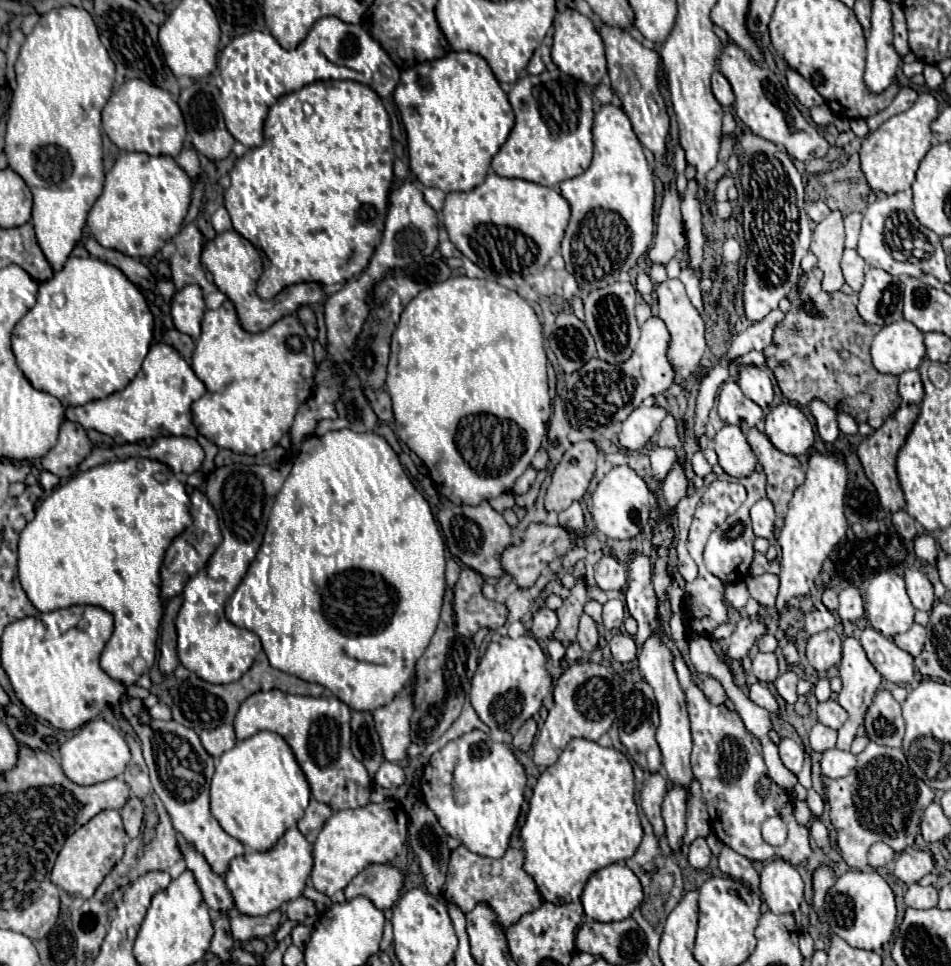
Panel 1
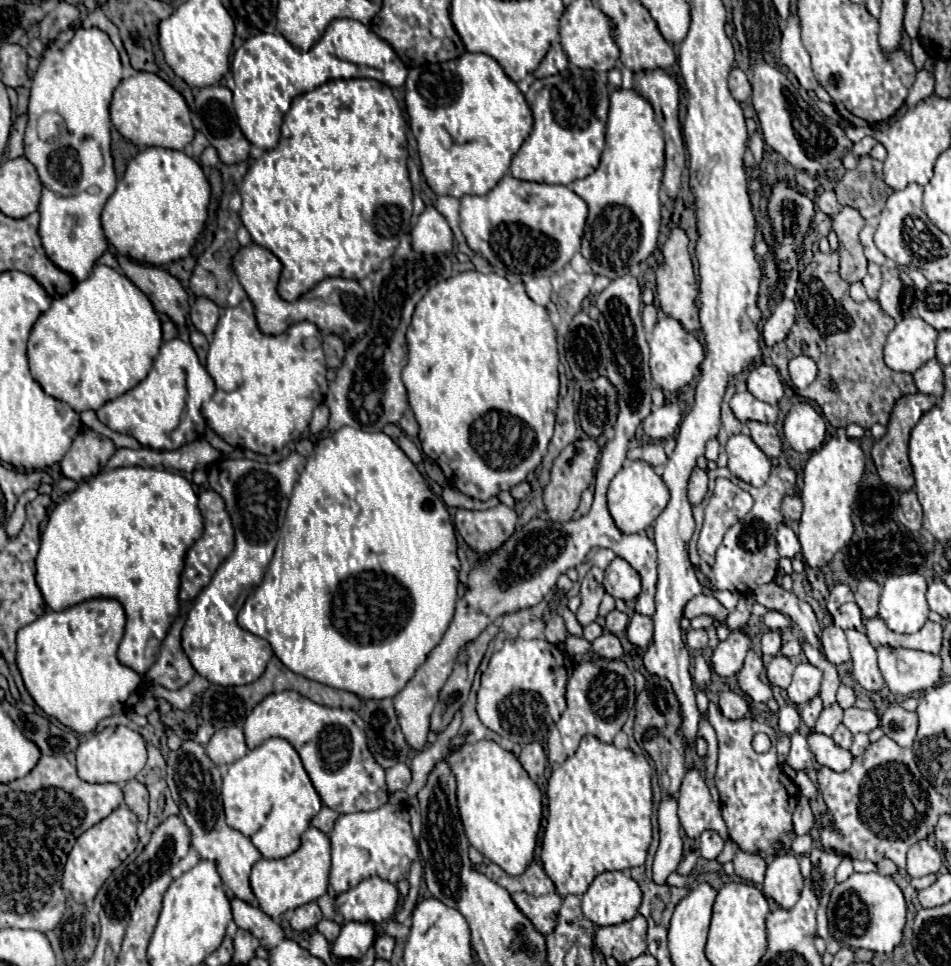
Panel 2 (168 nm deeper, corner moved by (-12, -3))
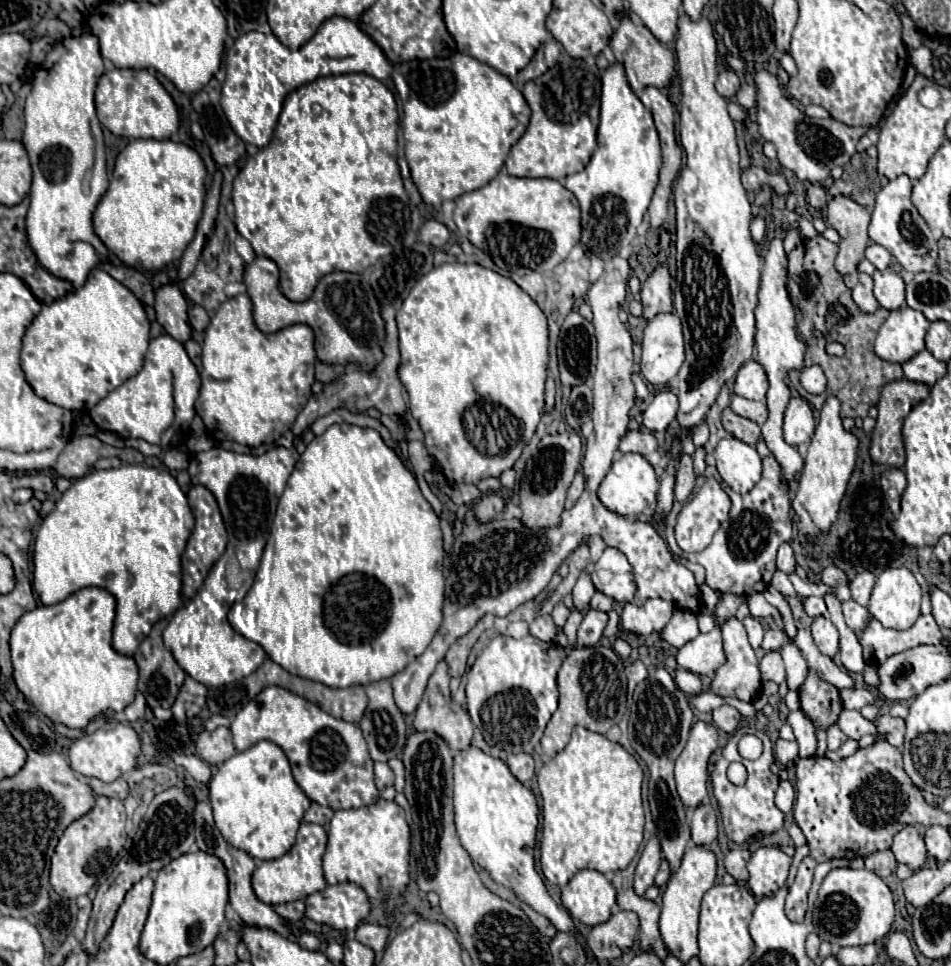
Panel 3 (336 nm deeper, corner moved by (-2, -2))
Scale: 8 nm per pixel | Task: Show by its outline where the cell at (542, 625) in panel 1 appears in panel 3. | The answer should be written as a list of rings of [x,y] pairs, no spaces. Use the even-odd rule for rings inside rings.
[[[538,615],[532,623],[530,623],[530,635],[534,635],[540,641],[552,643],[556,637],[556,625],[552,621],[550,615]]]

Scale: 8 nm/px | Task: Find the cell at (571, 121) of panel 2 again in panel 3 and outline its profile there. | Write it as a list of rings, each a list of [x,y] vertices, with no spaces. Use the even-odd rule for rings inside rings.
[[[570,59],[568,63],[564,63],[564,71],[566,81],[562,71],[560,75],[548,71],[524,85],[522,93],[530,105],[531,117],[526,133],[510,149],[510,155],[506,159],[506,171],[510,175],[564,179],[588,165],[592,151],[596,149],[594,123],[598,123],[596,99],[600,91],[600,77],[592,73],[586,63],[578,63],[578,59]]]

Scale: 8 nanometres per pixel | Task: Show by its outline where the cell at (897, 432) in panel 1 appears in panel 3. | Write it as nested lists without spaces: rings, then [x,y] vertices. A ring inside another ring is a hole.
[[[908,379],[890,381],[882,387],[882,395],[878,401],[878,419],[876,427],[872,431],[872,445],[870,445],[870,457],[876,463],[890,465],[890,467],[902,467],[906,461],[904,453],[904,441],[902,441],[902,421],[910,413],[910,409],[920,403],[926,395],[930,395],[930,387],[924,383],[914,383]]]

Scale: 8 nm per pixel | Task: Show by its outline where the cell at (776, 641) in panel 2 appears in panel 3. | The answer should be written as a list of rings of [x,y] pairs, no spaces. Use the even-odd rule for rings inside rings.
[[[746,617],[746,619],[742,621],[742,625],[744,625],[746,633],[748,633],[750,645],[752,645],[754,649],[760,649],[760,643],[762,643],[762,637],[764,637],[764,627],[762,627],[762,623],[760,623],[758,619],[754,619],[754,617]]]

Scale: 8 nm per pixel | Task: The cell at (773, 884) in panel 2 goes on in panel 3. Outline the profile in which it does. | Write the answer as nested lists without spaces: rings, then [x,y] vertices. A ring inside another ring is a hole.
[[[758,847],[748,861],[752,893],[756,897],[774,895],[786,883],[790,863],[792,859],[778,847]]]

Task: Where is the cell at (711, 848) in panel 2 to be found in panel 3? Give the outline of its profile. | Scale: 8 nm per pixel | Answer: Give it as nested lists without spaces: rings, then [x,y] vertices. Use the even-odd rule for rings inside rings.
[[[702,803],[694,807],[694,811],[690,811],[690,829],[692,829],[692,841],[696,845],[708,847],[716,839],[718,819],[710,803]]]

